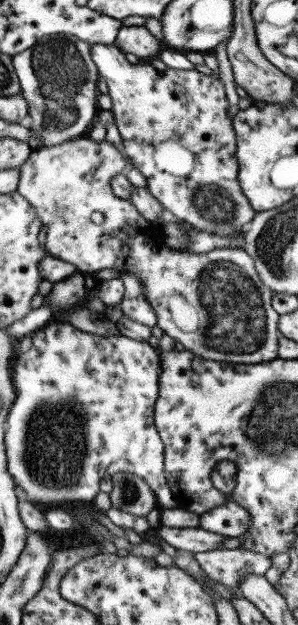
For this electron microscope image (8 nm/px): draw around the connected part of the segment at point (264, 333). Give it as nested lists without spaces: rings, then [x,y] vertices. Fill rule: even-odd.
[[[75,138],[57,146],[41,146],[31,152],[19,168],[16,191],[33,206],[47,228],[47,254],[74,264],[83,274],[106,268],[136,274],[143,283],[149,305],[157,315],[156,325],[165,335],[182,344],[185,351],[201,359],[239,365],[260,364],[279,358],[277,326],[280,315],[272,308],[274,293],[261,282],[251,255],[239,247],[221,247],[197,254],[184,253],[165,245],[159,226],[145,220],[129,199],[119,198],[112,191],[110,182],[113,177],[125,174],[130,167],[124,154],[106,139],[97,142]]]

